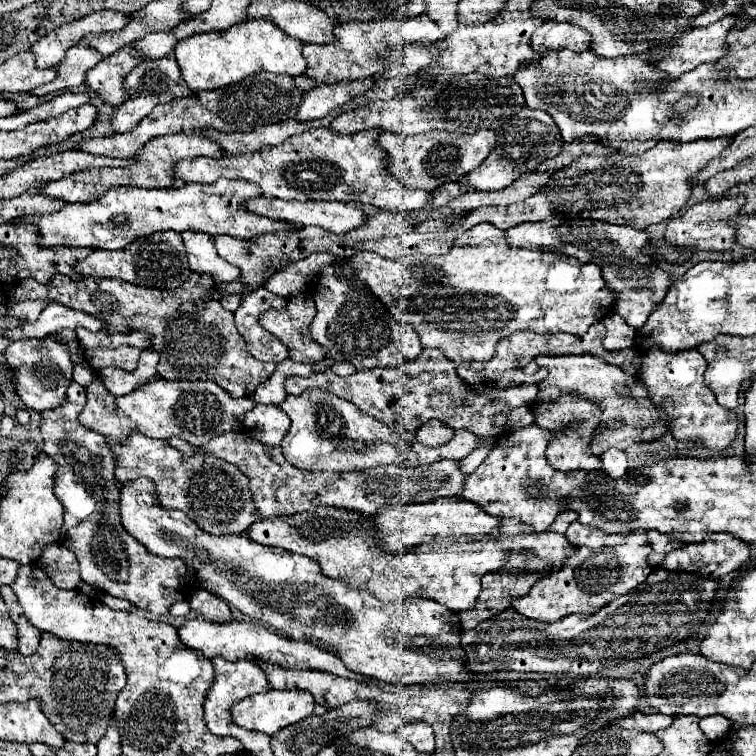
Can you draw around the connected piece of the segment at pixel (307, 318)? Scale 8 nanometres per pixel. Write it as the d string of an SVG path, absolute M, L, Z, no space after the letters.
M307 295L287 301L283 311L271 309L261 315L261 327L279 337L289 349L289 359L297 363L313 363L325 355L325 347L309 339L309 325L315 317L315 303Z

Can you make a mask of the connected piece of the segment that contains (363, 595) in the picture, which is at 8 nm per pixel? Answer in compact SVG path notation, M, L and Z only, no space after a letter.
M145 477L141 479L135 479L131 483L125 483L121 485L121 523L125 525L125 529L139 541L143 543L153 555L161 555L161 557L181 557L187 565L189 565L189 571L193 573L193 581L199 589L207 589L207 591L213 591L217 593L219 597L223 597L225 601L229 601L235 609L239 609L241 613L249 615L249 617L255 617L267 625L271 625L279 635L287 635L291 639L299 639L299 641L311 641L315 639L317 643L321 643L325 649L337 653L337 657L341 657L341 661L345 663L345 667L349 671L355 671L355 673L361 673L361 675L367 675L371 679L377 679L377 681L385 681L385 683L431 683L435 677L443 677L445 681L469 681L469 675L463 667L463 647L459 643L459 635L461 635L461 623L459 623L459 617L457 613L453 613L451 609L447 609L445 605L439 605L437 601L429 601L425 597L419 597L419 595L413 595L413 597L407 597L403 603L383 603L379 601L377 597L373 597L373 593L367 593L367 589L349 589L349 585L345 585L345 581L337 581L337 579L331 579L331 577L325 577L319 569L319 565L315 561L311 561L309 557L303 557L303 555L297 555L297 553L289 553L285 549L279 549L279 547L267 547L267 545L259 545L255 541L251 541L249 537L245 535L225 535L225 537L215 537L215 535L207 535L205 531L201 531L189 517L185 517L185 513L181 511L163 511L159 501L157 501L157 493L153 489L153 483Z

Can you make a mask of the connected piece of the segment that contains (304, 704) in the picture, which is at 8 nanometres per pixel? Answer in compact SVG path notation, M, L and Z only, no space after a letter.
M269 689L267 693L261 693L261 695L257 693L257 695L245 697L243 701L235 703L231 715L233 715L233 721L239 727L245 727L245 729L251 729L251 731L263 731L267 735L273 735L279 729L309 717L313 713L313 707L315 707L313 695L307 693L307 691L299 691L299 689L295 689L295 691L275 691L275 689Z

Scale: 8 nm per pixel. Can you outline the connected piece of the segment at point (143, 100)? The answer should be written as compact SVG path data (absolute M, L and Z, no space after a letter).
M163 57L163 59L153 59L153 61L145 61L143 65L137 65L123 81L125 91L129 93L129 97L115 109L115 113L111 115L111 127L115 133L125 133L129 131L135 123L139 123L145 115L149 115L157 105L161 103L169 103L173 99L183 99L189 97L191 91L185 85L185 81L181 81L179 75L179 67L175 57Z

